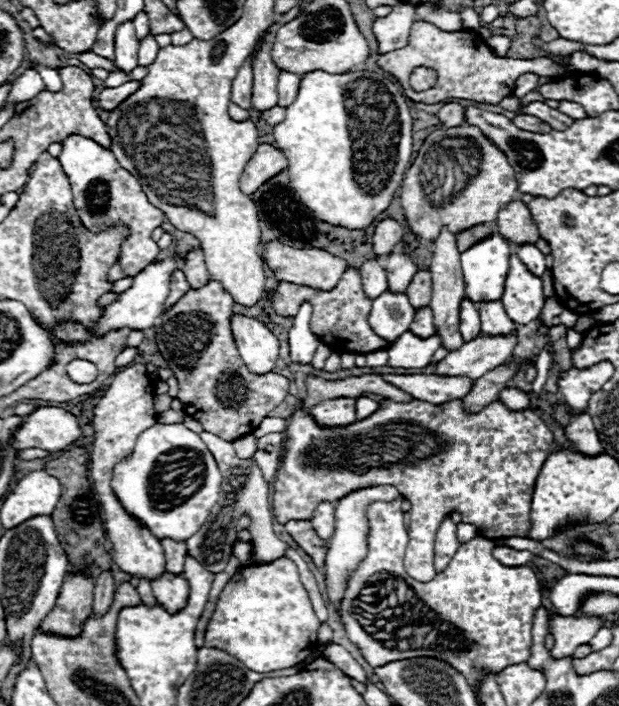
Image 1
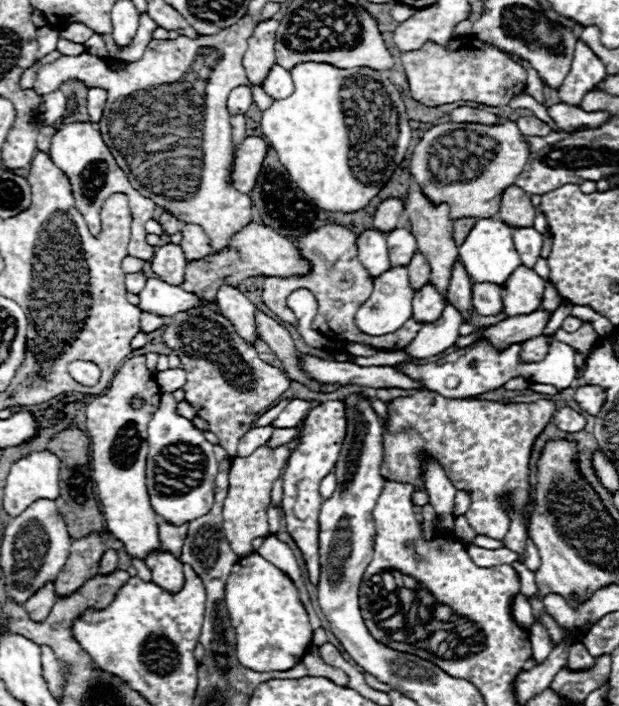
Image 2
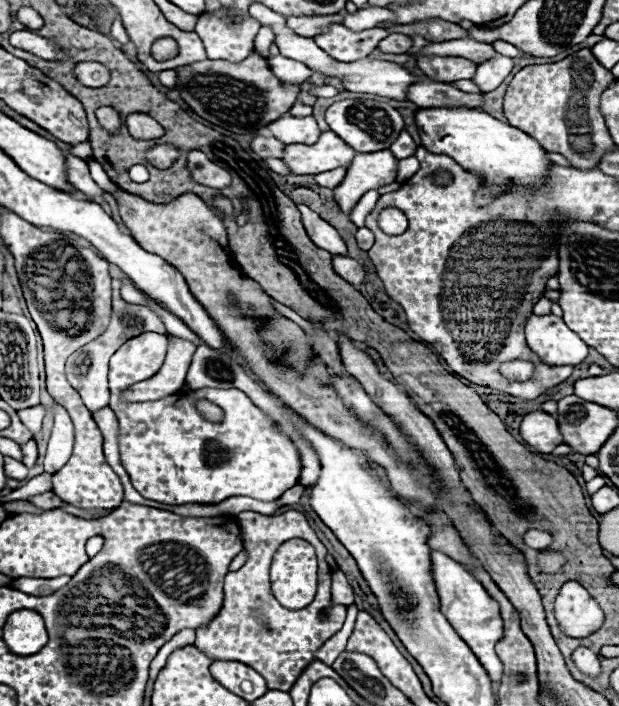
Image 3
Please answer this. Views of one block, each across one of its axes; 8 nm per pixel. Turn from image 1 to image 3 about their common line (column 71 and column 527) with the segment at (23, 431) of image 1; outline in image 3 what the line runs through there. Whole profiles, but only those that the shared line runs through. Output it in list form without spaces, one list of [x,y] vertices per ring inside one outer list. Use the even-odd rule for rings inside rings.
[[[542,410],[528,412],[522,418],[520,436],[540,454],[550,454],[558,444],[562,444],[562,434],[558,430],[556,418]]]

